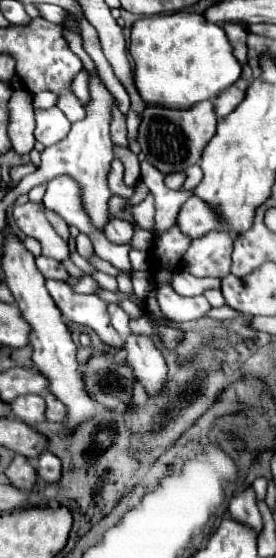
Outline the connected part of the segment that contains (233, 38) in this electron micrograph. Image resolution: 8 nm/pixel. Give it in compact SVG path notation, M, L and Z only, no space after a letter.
M224 24L222 26L224 32L228 34L232 46L234 46L234 56L238 58L240 64L246 64L246 54L248 54L248 48L246 48L246 28L242 24Z

